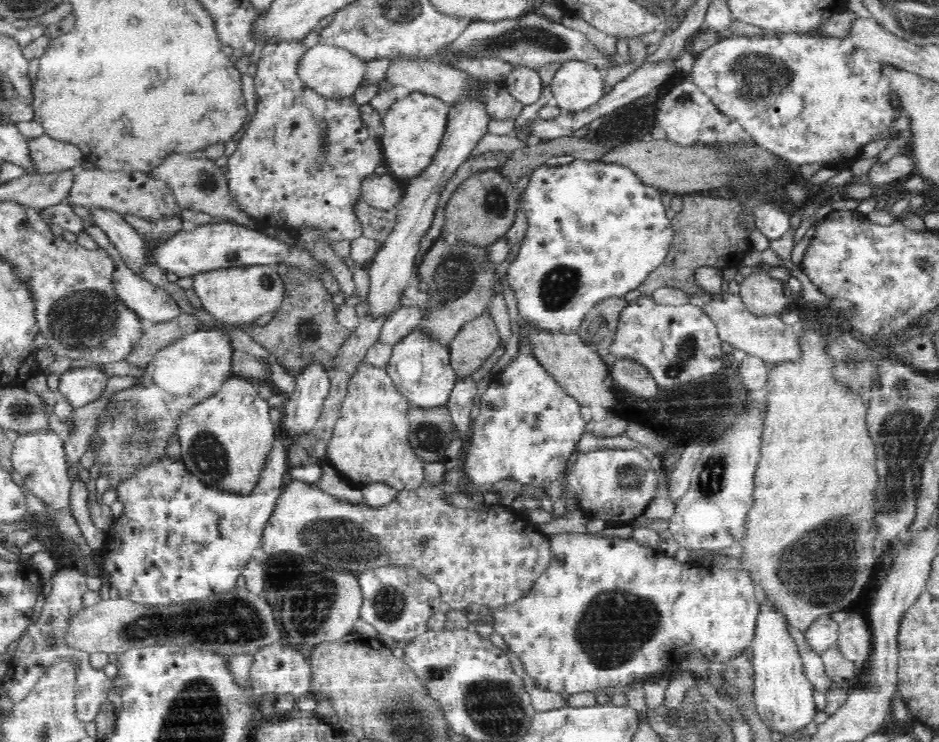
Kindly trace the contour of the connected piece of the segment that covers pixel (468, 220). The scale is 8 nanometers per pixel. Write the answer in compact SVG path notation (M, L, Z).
M496 169L486 170L466 180L452 194L445 208L445 233L454 234L457 242L470 244L476 249L488 249L496 244L509 228L517 216L518 203L516 188L502 177Z

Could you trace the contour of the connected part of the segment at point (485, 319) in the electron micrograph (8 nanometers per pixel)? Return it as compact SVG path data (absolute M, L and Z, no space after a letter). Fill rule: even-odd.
M484 312L466 321L448 345L450 366L456 376L472 375L498 348L500 341L492 315Z

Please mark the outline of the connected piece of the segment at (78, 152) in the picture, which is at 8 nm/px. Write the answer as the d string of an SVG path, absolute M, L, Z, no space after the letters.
M46 133L29 140L29 150L38 174L72 170L85 161L85 154L76 144L55 140Z

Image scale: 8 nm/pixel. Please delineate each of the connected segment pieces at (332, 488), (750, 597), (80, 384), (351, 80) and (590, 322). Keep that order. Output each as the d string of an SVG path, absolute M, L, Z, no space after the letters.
M328 458L321 460L320 478L313 482L318 490L328 493L336 500L343 500L350 504L366 504L366 499L359 486L344 478L331 464Z
M558 533L548 536L551 559L545 571L534 581L530 592L526 596L504 604L491 610L494 617L494 630L504 641L508 653L522 663L524 673L533 679L535 687L544 691L555 693L567 692L593 692L597 694L606 690L608 686L628 686L636 682L644 682L648 676L652 676L662 666L678 666L682 659L694 650L699 650L709 662L726 664L730 658L740 654L746 645L753 642L755 629L760 615L761 605L759 590L751 583L750 575L745 570L724 569L718 566L703 566L700 563L687 561L680 563L674 557L666 556L658 548L646 547L634 540L634 537L620 538L618 536L598 537L593 533Z
M95 364L70 367L59 376L58 394L68 400L75 410L100 398L103 390L108 388L107 378L108 375Z
M320 43L309 48L308 52L304 54L304 58L300 60L298 73L308 87L322 93L325 97L337 99L354 95L366 74L366 66L368 66L368 61L358 57L347 48Z
M606 298L598 302L594 308L584 317L578 334L582 340L602 357L606 364L614 364L617 358L610 353L610 346L614 340L619 318L622 310L629 303L622 298Z

